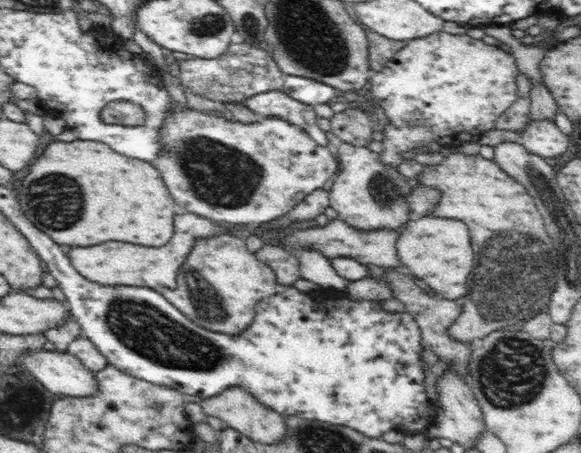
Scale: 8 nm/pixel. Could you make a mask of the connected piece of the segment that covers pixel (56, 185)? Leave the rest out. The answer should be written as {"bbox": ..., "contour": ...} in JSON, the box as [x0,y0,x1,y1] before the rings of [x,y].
{"bbox":[16,141,174,247],"contour":[[[54,141],[39,152],[16,197],[28,219],[58,245],[128,241],[162,247],[174,233],[174,199],[150,163],[126,159],[101,141]]]}

